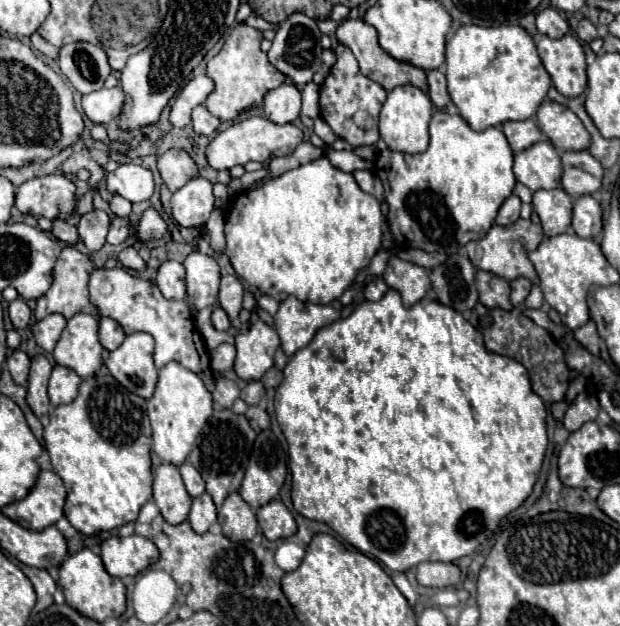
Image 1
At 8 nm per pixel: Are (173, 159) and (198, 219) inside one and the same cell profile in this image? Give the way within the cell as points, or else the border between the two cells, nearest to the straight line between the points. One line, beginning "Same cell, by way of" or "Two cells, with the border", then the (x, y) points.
Two cells, with the border (172, 193), (182, 188), (182, 186), (184, 186), (184, 184), (187, 184), (190, 180), (199, 177)

